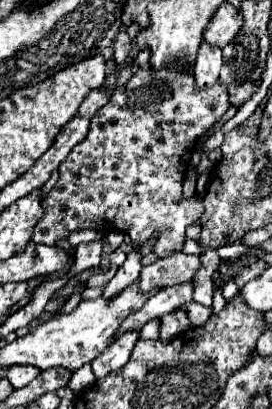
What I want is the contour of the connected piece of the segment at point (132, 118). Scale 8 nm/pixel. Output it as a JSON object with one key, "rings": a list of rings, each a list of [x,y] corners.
{"rings":[[[141,51],[133,59],[131,79],[113,91],[109,103],[101,109],[101,113],[97,113],[97,117],[93,117],[87,137],[73,147],[59,167],[59,181],[43,199],[45,215],[37,229],[33,229],[35,243],[55,245],[73,231],[95,229],[101,233],[121,231],[129,235],[135,245],[147,243],[157,233],[151,253],[159,259],[183,249],[187,227],[197,223],[205,213],[203,201],[197,199],[197,195],[183,199],[183,179],[191,163],[191,153],[197,139],[229,109],[229,97],[225,89],[221,89],[221,83],[213,89],[197,89],[191,67],[193,65],[189,65],[189,69],[165,69],[165,73],[153,73],[147,51]]]}

